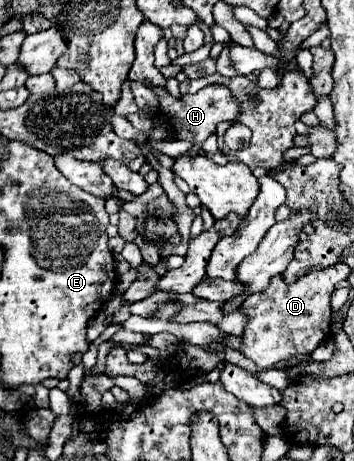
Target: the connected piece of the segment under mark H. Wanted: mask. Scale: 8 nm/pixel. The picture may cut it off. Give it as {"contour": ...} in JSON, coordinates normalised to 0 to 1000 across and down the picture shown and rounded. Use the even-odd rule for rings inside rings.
{"contour":[[[582,187],[565,200],[542,208],[514,208],[514,213],[486,213],[475,195],[463,191],[429,191],[446,204],[458,247],[486,247],[475,252],[475,265],[503,282],[508,304],[537,304],[548,312],[576,312],[576,304],[610,282],[610,269],[627,260],[667,260],[678,247],[678,226],[667,213],[655,213],[655,200],[638,187]]]}

